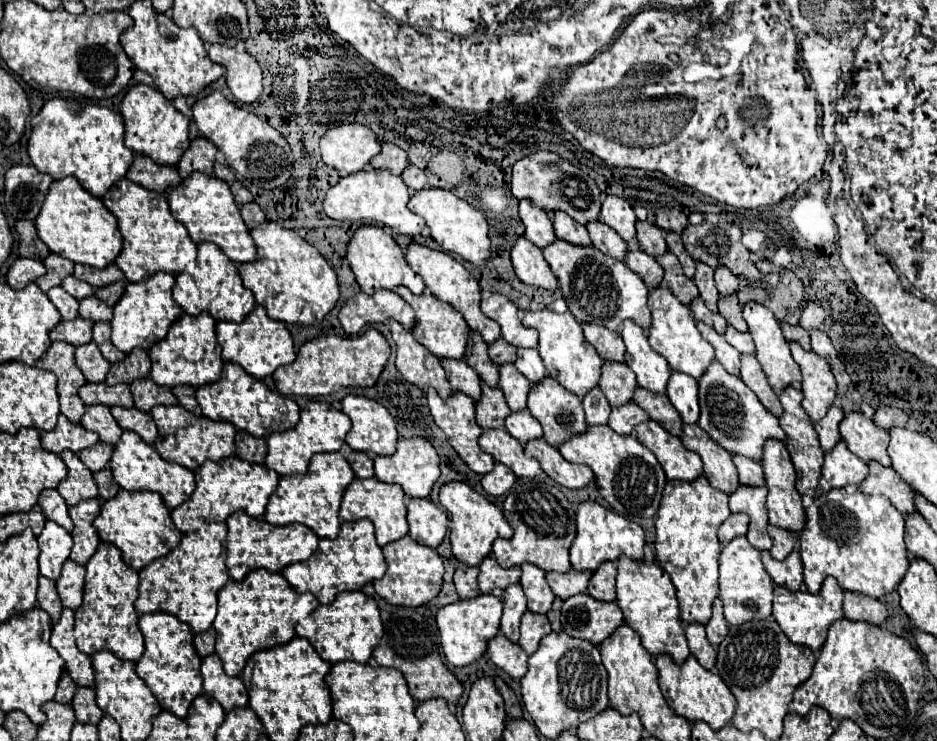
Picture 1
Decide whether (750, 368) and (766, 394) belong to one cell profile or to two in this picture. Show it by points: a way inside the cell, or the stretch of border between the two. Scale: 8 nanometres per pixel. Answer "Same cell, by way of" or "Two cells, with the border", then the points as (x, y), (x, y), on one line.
Same cell, by way of (762, 381)

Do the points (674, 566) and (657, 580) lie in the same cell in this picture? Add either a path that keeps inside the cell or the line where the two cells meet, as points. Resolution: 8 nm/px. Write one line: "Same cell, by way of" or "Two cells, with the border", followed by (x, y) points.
Two cells, with the border (655, 560), (670, 576), (674, 587), (676, 587), (680, 619), (684, 625)

